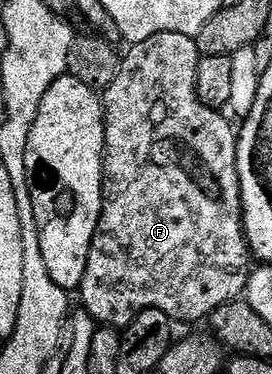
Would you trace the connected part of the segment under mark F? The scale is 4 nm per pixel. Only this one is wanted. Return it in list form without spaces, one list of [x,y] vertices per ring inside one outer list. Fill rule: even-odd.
[[[157,33],[153,37],[149,37],[145,41],[140,43],[130,44],[126,48],[126,53],[122,56],[119,71],[113,78],[111,84],[108,85],[107,89],[102,92],[101,98],[103,100],[103,126],[105,128],[105,154],[103,157],[103,212],[99,218],[99,224],[95,230],[95,236],[91,242],[91,248],[89,249],[89,261],[87,262],[87,268],[85,269],[85,277],[83,283],[79,286],[77,292],[78,298],[83,298],[81,303],[82,310],[89,312],[95,319],[96,324],[105,327],[114,327],[116,329],[125,329],[131,324],[133,320],[138,317],[141,312],[145,309],[161,309],[161,313],[165,313],[172,321],[178,321],[179,319],[183,323],[195,323],[198,319],[206,320],[210,317],[214,311],[225,306],[227,303],[234,303],[246,292],[247,280],[251,277],[253,270],[253,256],[251,254],[250,247],[247,246],[247,234],[243,232],[243,194],[239,188],[239,174],[237,173],[237,149],[235,148],[237,142],[237,131],[231,123],[226,114],[215,111],[211,107],[207,107],[197,97],[197,69],[199,68],[199,60],[201,58],[197,45],[195,44],[194,38],[185,33]]]

